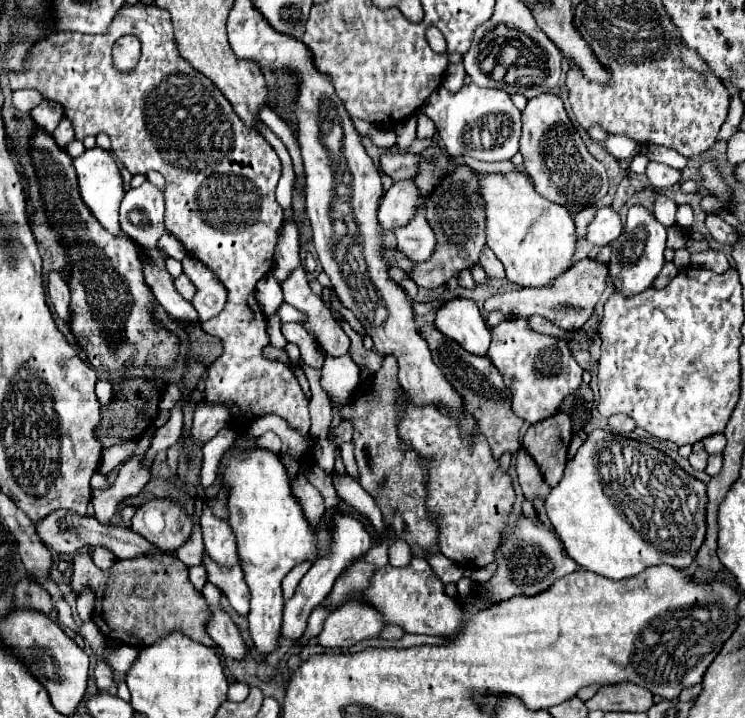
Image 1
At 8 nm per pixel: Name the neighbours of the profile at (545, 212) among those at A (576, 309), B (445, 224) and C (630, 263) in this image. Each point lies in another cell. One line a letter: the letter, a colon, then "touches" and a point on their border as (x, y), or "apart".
A: touches (551, 284)
B: touches (485, 206)
C: apart

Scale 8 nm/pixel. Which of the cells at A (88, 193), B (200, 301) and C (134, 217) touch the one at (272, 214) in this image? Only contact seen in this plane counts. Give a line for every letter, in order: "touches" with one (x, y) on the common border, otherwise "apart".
A: touches (115, 158)
B: touches (216, 278)
C: touches (164, 211)

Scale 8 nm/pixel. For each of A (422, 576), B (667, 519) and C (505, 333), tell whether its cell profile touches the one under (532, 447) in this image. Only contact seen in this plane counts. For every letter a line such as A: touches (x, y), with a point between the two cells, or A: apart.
A: apart
B: touches (562, 475)
C: touches (545, 418)

